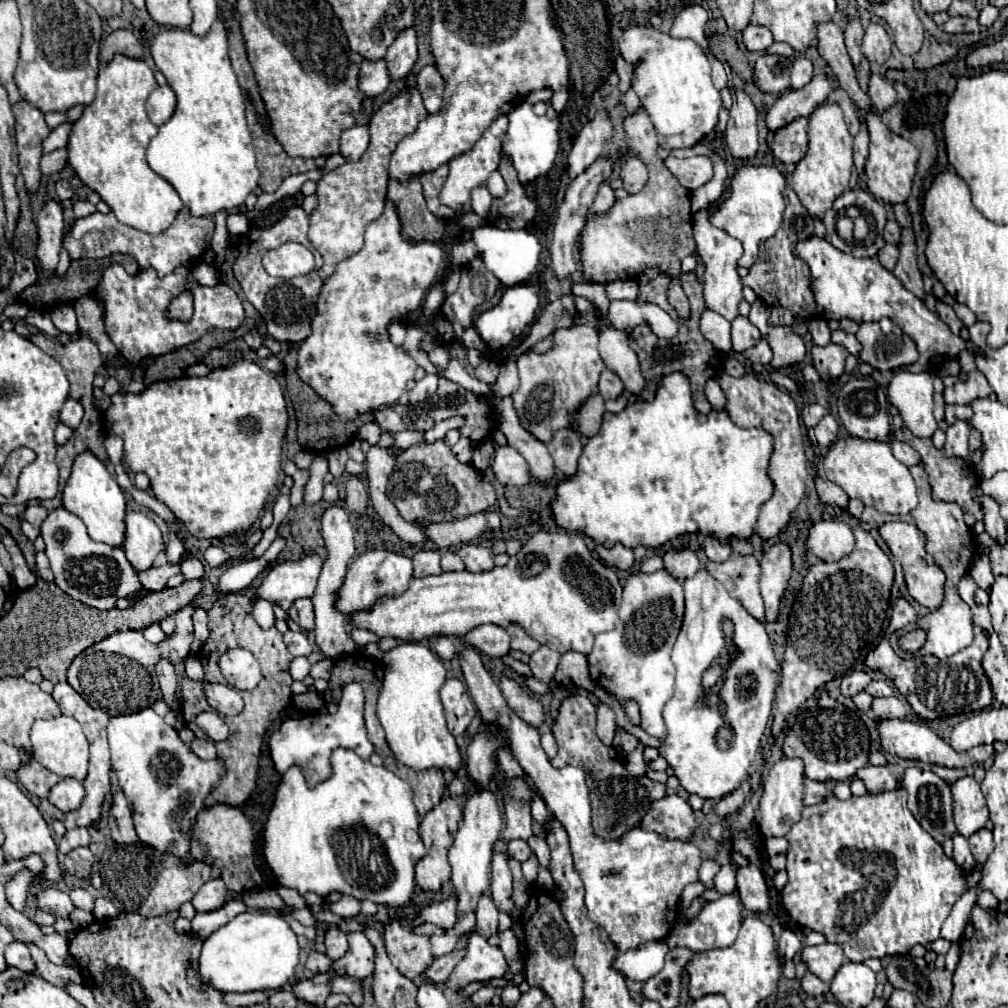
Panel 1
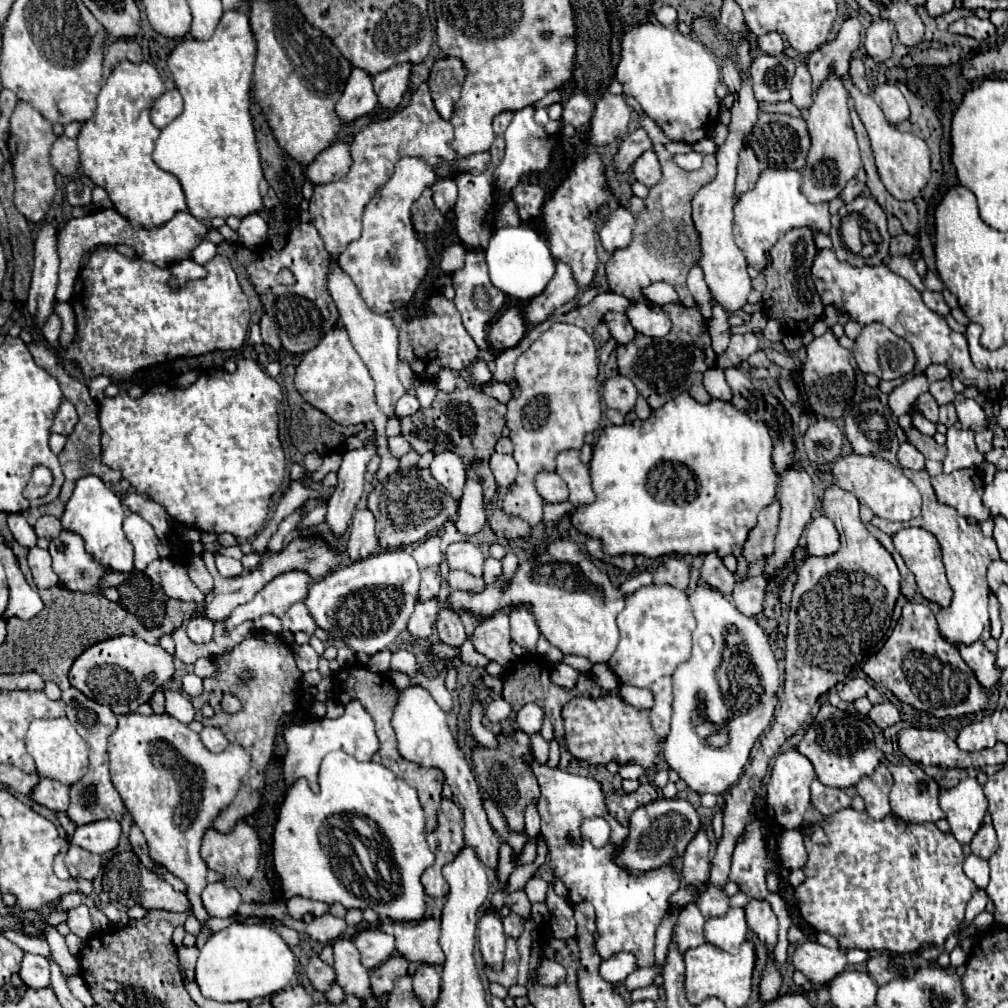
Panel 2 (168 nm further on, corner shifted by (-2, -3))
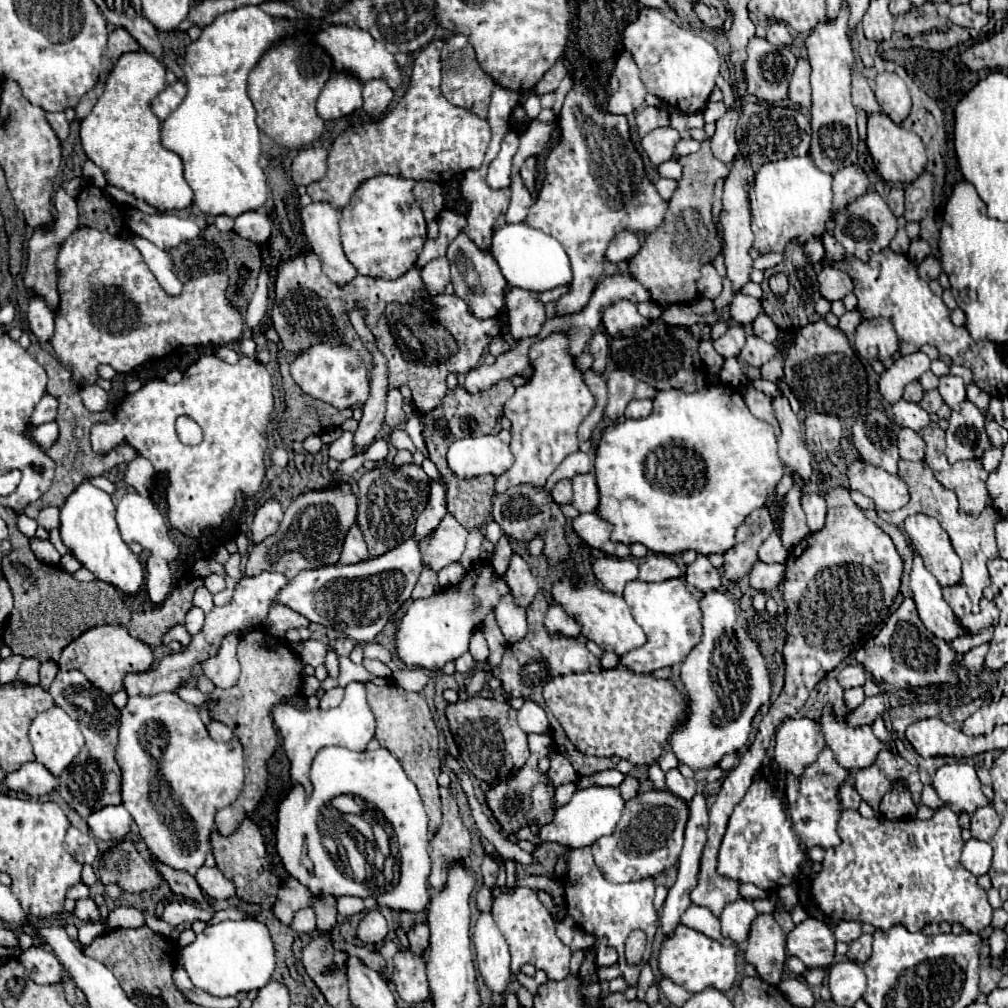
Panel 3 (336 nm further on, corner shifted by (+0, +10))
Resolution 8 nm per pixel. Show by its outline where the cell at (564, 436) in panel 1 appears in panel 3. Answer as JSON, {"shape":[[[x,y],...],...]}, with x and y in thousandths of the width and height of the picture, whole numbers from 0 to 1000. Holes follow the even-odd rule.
{"shape":[[[587,469],[567,473],[567,485],[569,485],[567,501],[575,509],[585,509],[593,503],[593,483],[591,483],[591,473]]]}

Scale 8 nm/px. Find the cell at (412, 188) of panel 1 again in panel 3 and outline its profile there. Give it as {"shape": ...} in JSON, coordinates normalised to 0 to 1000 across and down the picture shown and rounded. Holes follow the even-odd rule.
{"shape":[[[413,180],[411,195],[413,195],[413,201],[419,207],[423,219],[433,217],[435,211],[438,209],[438,205],[440,205],[438,186],[431,180]]]}

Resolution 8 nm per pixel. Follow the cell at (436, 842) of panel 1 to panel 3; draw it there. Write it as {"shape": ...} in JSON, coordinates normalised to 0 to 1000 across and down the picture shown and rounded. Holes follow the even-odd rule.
{"shape":[[[437,781],[437,791],[438,791],[438,820],[433,824],[425,840],[429,852],[429,866],[425,870],[425,876],[435,884],[442,878],[444,858],[462,852],[466,844],[466,826],[458,816],[452,791],[444,781]]]}

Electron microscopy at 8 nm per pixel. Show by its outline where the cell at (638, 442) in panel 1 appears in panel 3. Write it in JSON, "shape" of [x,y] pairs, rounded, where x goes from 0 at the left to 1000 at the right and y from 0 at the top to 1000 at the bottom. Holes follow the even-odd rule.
{"shape":[[[708,380],[690,390],[653,388],[643,414],[619,416],[597,428],[591,445],[591,479],[595,487],[591,509],[609,523],[607,535],[619,541],[637,539],[659,551],[681,545],[696,551],[718,549],[728,543],[728,529],[738,515],[766,495],[776,471],[778,463],[770,451],[766,422],[750,416],[730,386]]]}

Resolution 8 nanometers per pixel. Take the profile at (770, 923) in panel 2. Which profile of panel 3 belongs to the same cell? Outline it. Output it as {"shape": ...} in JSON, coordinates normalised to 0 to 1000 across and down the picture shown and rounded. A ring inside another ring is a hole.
{"shape":[[[754,906],[746,920],[740,939],[740,953],[750,959],[752,969],[764,977],[772,977],[780,953],[780,930],[768,908]]]}

